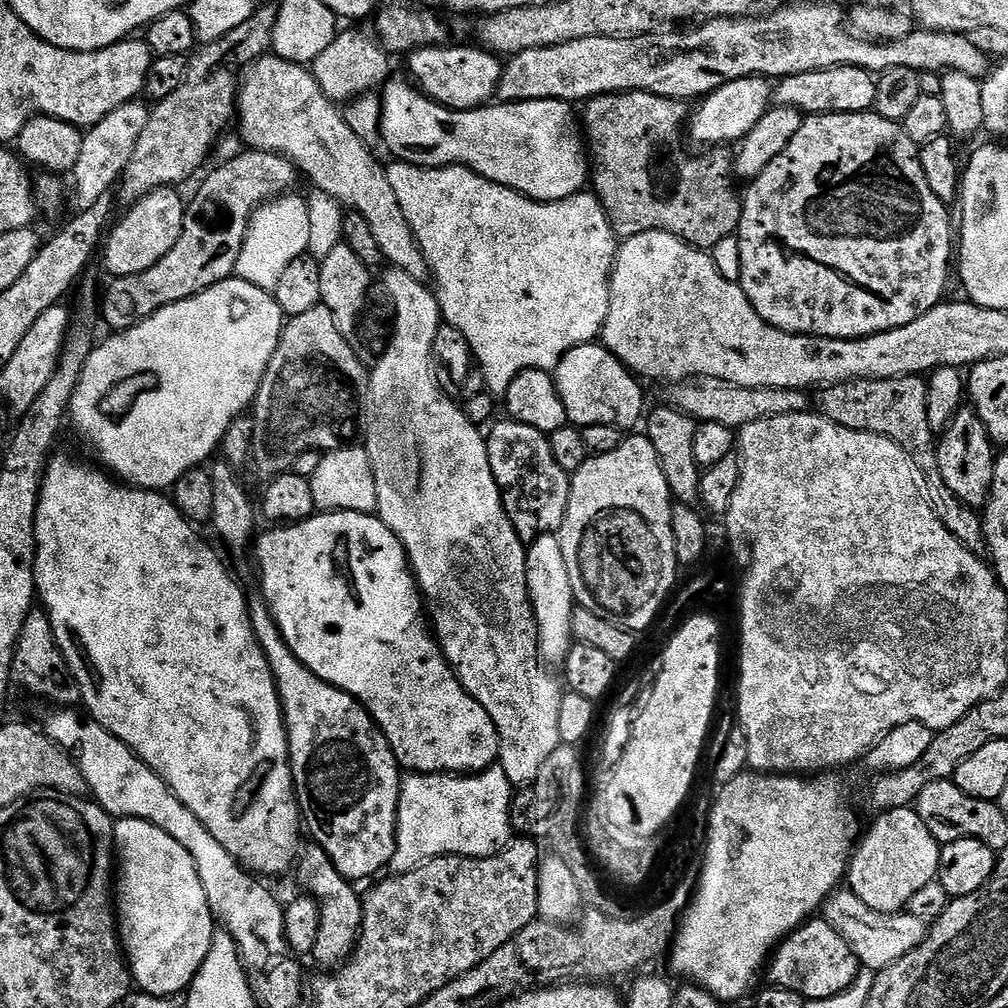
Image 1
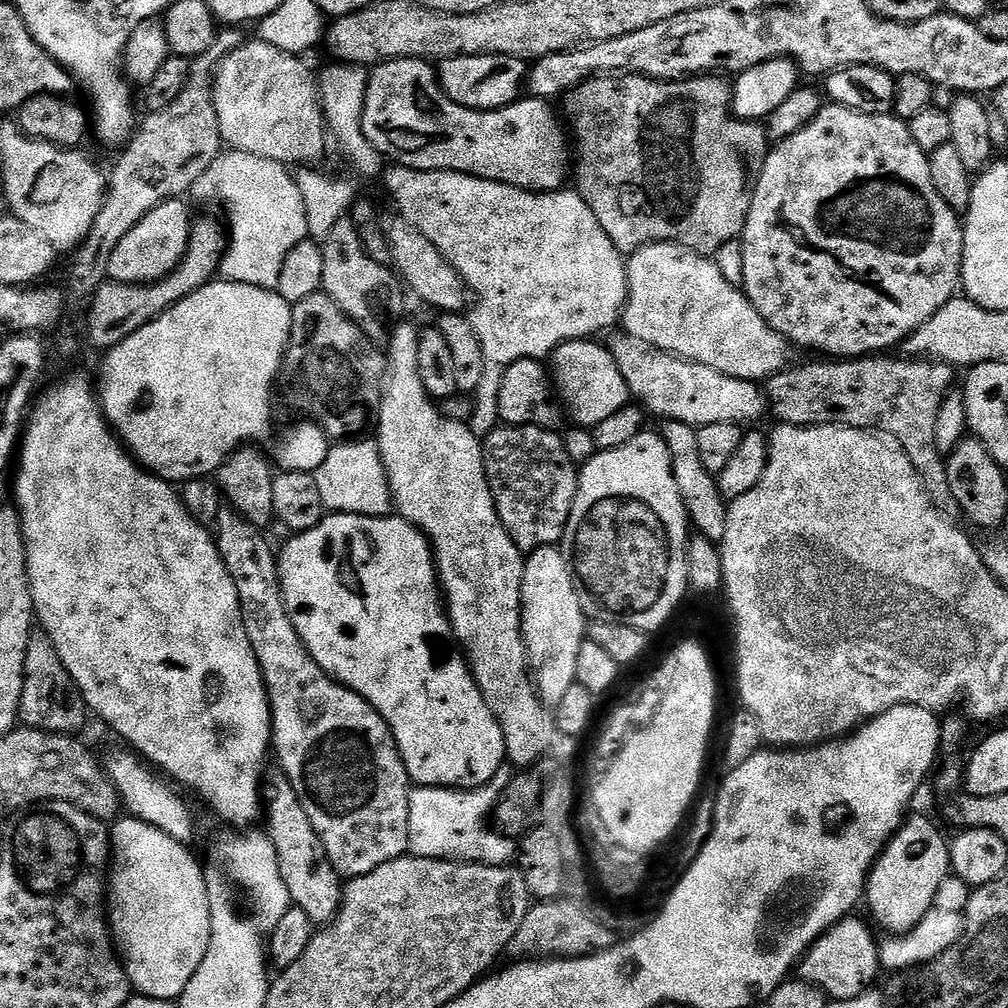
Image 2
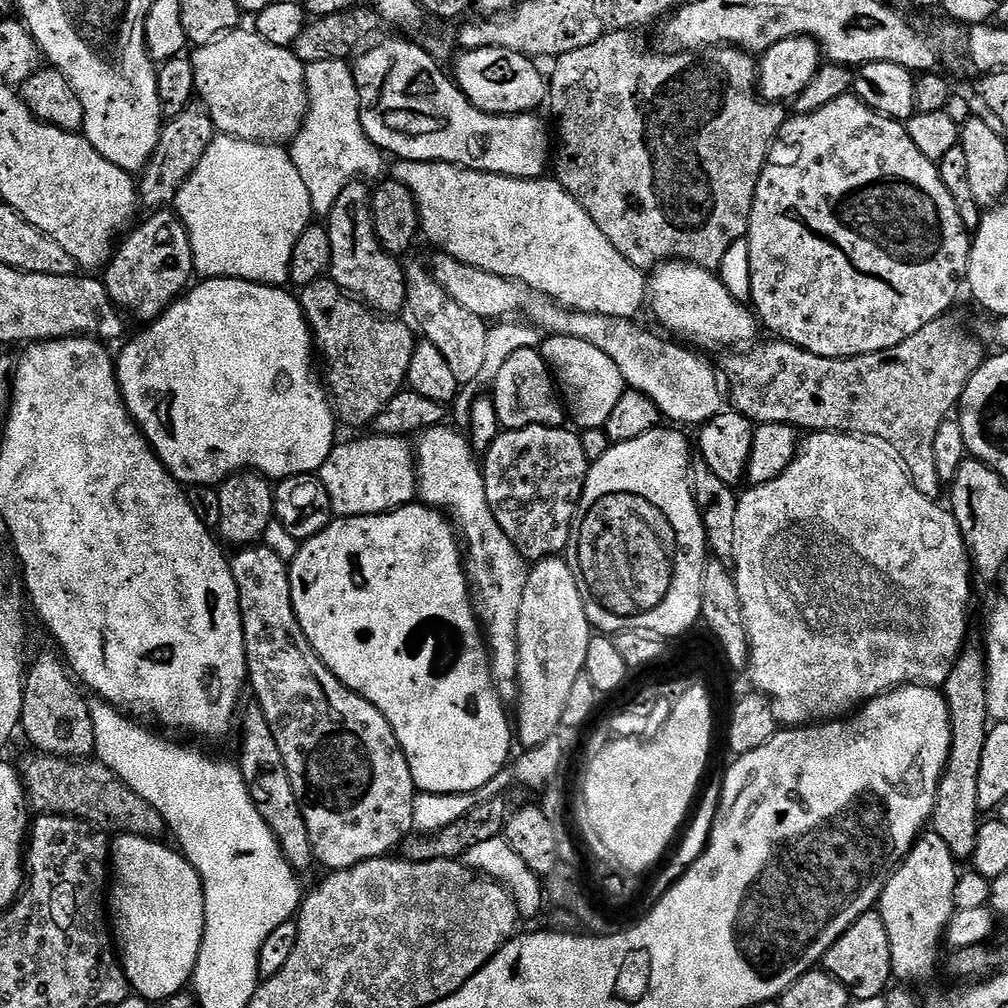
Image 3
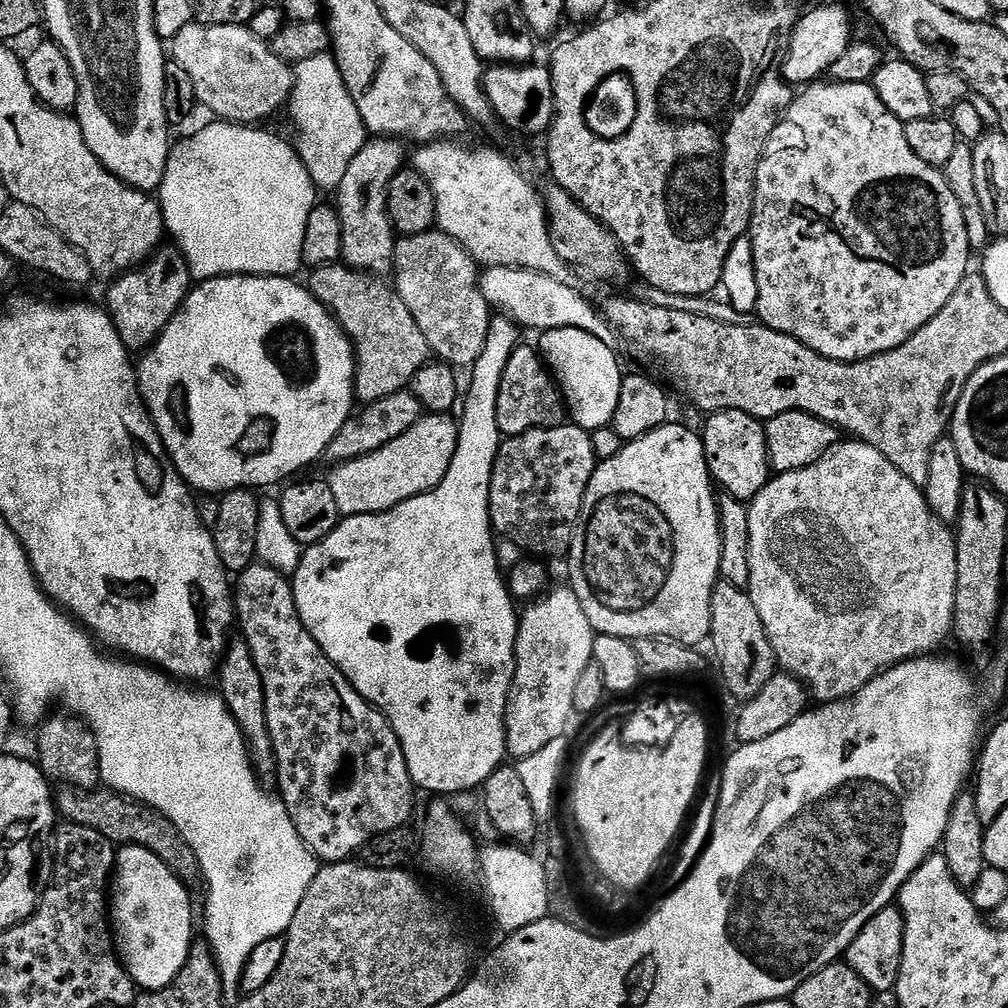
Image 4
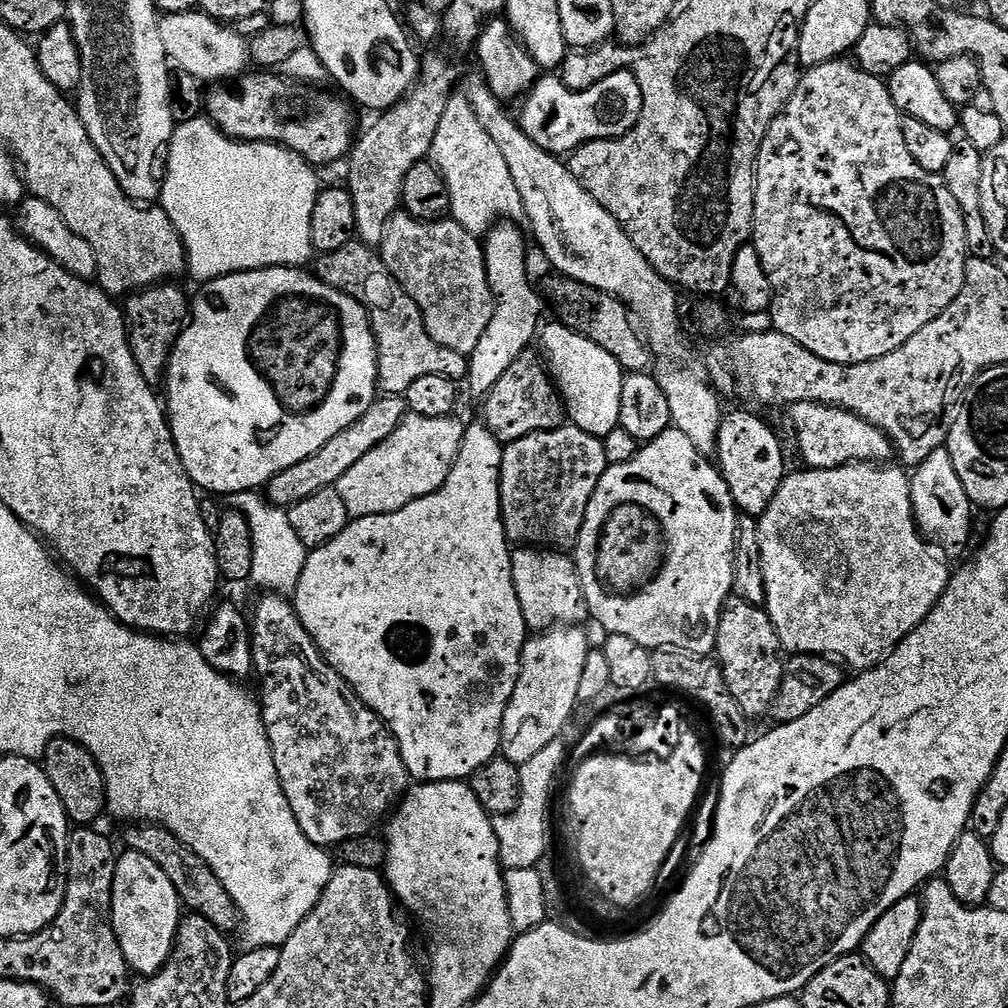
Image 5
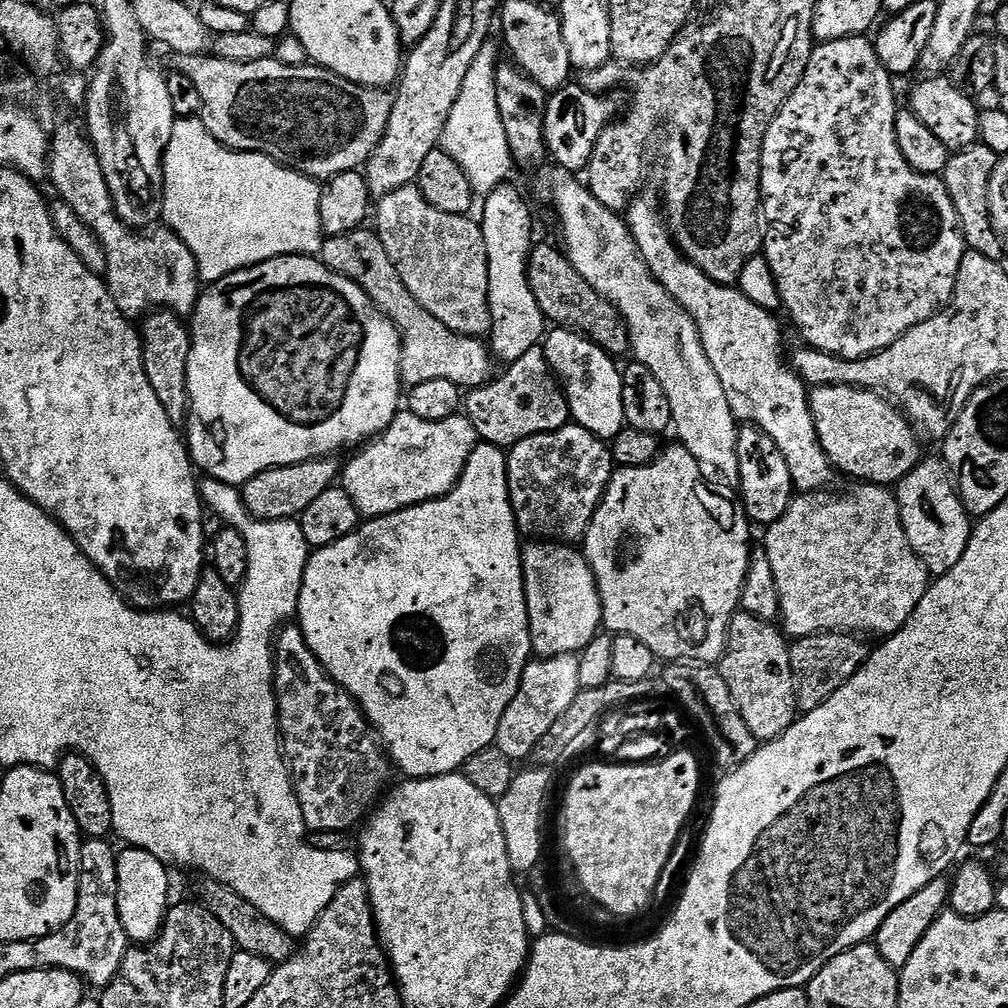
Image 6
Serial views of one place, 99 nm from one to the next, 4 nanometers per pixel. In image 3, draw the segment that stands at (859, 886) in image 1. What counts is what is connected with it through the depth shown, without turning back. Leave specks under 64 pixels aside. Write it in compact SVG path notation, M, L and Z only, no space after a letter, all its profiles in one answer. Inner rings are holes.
M931 830L925 831L921 835L920 839L917 840L915 846L908 851L908 857L899 864L892 871L892 875L889 876L886 886L882 890L880 895L880 903L878 905L878 911L882 922L886 922L886 934L890 934L890 954L892 955L892 975L897 981L908 982L904 980L924 980L927 976L932 976L936 972L936 959L939 958L940 944L942 948L942 941L945 939L948 923L953 918L954 913L957 911L956 907L956 881L958 879L958 871L956 872L956 867L958 867L958 861L955 856L950 854L950 849L946 846L946 842L942 842L942 838L938 838L938 834Z

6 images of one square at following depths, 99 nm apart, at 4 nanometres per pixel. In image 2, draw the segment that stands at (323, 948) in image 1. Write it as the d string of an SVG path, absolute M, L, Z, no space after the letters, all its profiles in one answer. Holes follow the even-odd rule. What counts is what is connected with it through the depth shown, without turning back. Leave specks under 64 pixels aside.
M279 767L267 769L266 779L262 784L262 820L268 823L266 835L278 854L278 870L282 870L282 882L286 882L288 899L295 907L306 910L313 925L327 926L340 913L340 903L344 897L344 884L339 872L334 870L318 838L318 830L310 822L310 814L298 802L294 786Z

